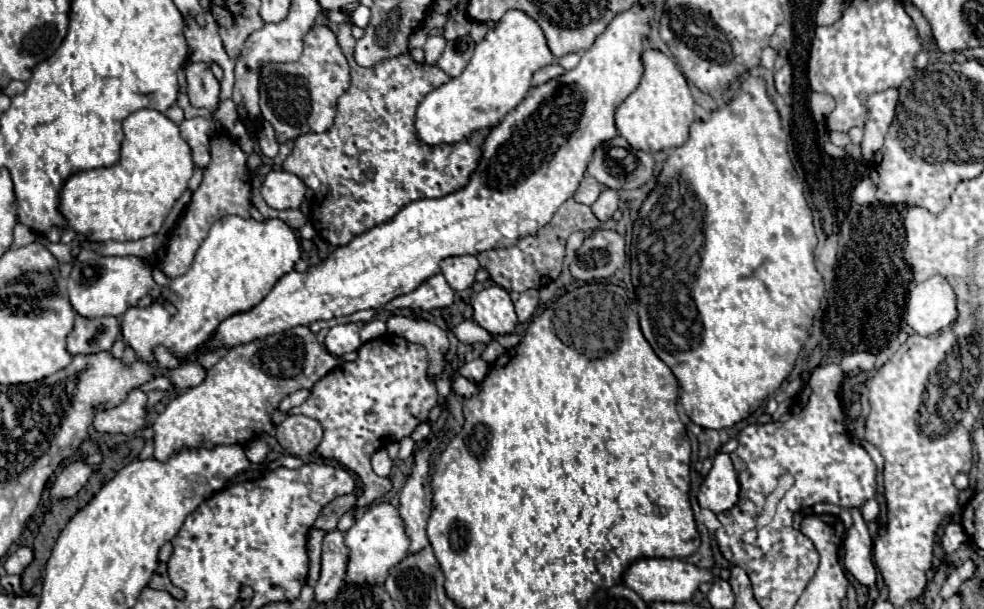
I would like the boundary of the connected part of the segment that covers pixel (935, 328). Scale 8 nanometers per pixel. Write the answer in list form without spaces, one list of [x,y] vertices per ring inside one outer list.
[[[931,276],[909,292],[907,324],[921,336],[935,334],[957,320],[957,296],[943,276]]]

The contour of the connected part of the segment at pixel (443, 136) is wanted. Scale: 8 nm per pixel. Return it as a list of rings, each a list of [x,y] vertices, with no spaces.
[[[507,12],[495,30],[477,44],[475,54],[461,76],[429,92],[417,108],[417,138],[427,146],[459,144],[483,128],[493,128],[529,92],[531,76],[539,68],[555,62],[541,28],[525,12]]]

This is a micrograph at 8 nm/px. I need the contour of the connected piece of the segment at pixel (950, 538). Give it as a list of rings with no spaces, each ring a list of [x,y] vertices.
[[[947,524],[945,536],[941,540],[941,546],[945,552],[955,552],[963,542],[967,542],[967,534],[963,532],[961,524]]]

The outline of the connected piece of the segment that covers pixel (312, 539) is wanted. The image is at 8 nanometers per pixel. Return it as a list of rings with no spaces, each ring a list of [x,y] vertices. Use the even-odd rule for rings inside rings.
[[[311,528],[309,536],[307,536],[307,554],[309,554],[309,576],[307,576],[307,584],[315,586],[315,582],[319,580],[319,568],[321,568],[321,542],[325,538],[325,530],[317,530]]]

